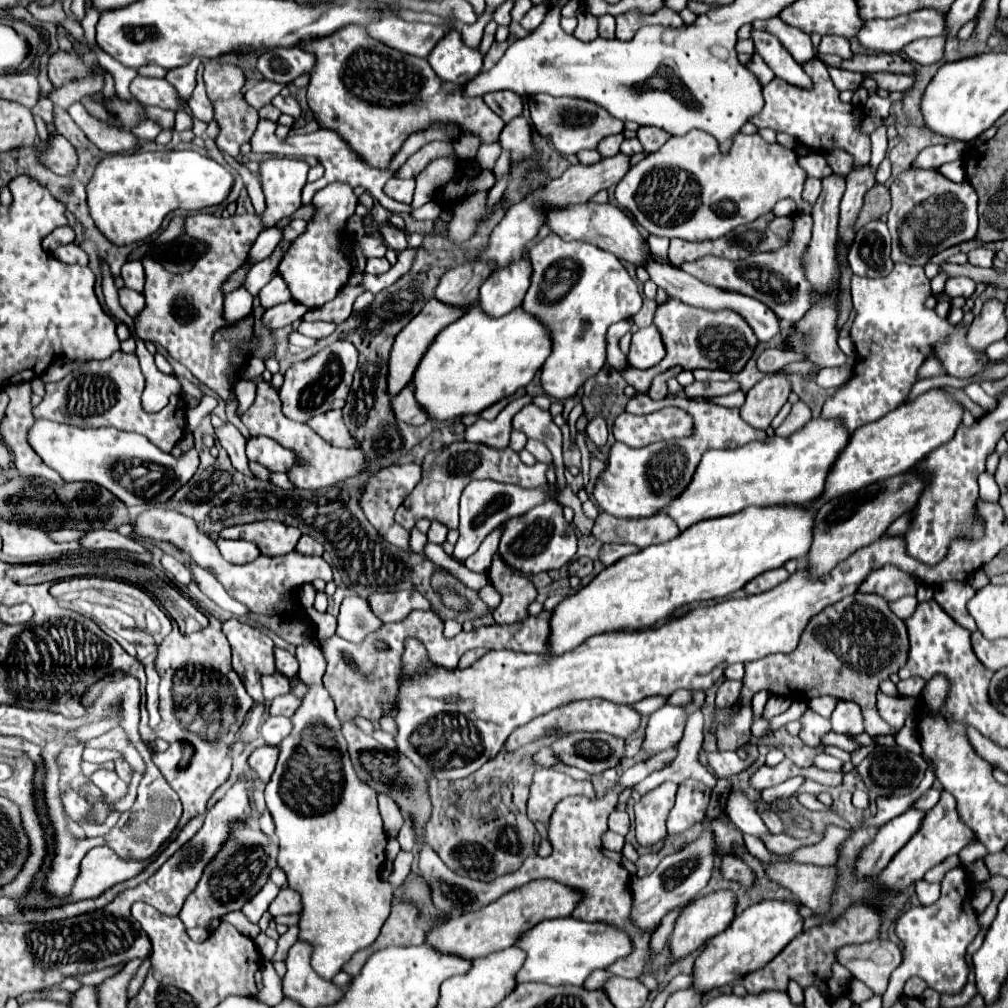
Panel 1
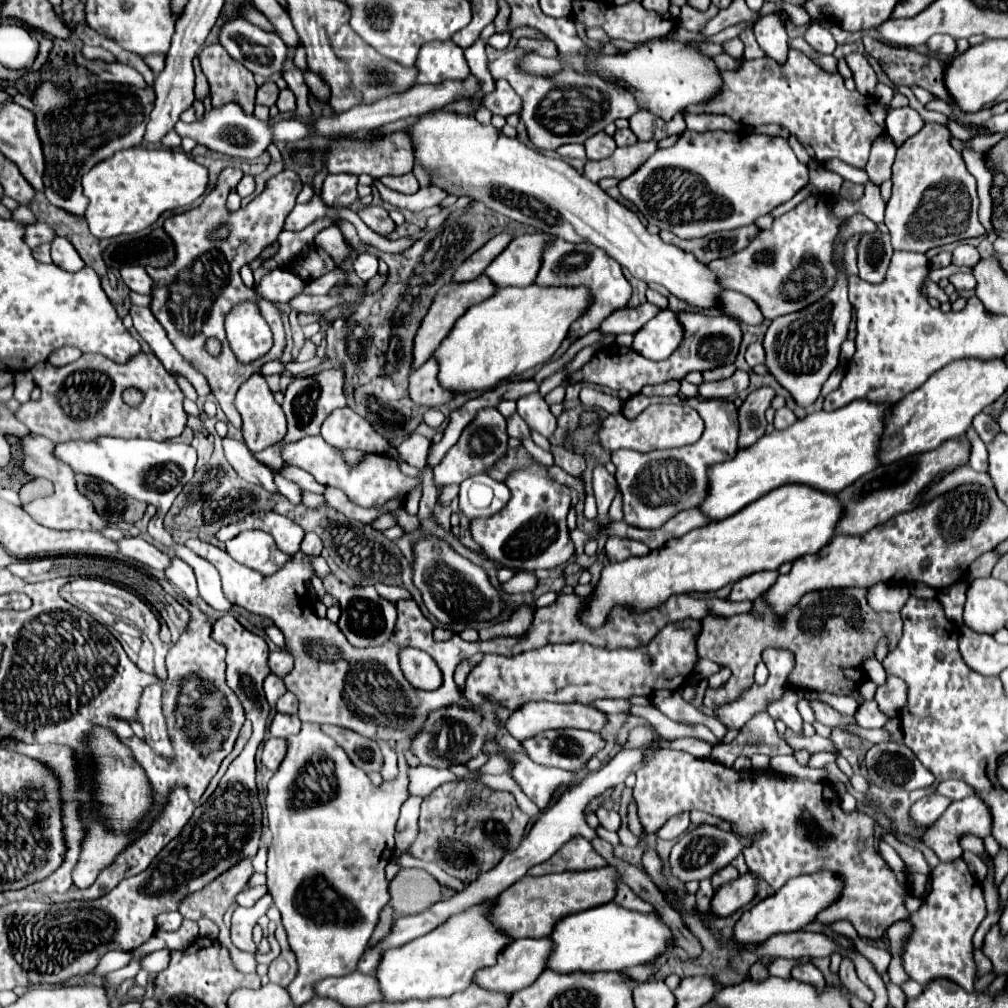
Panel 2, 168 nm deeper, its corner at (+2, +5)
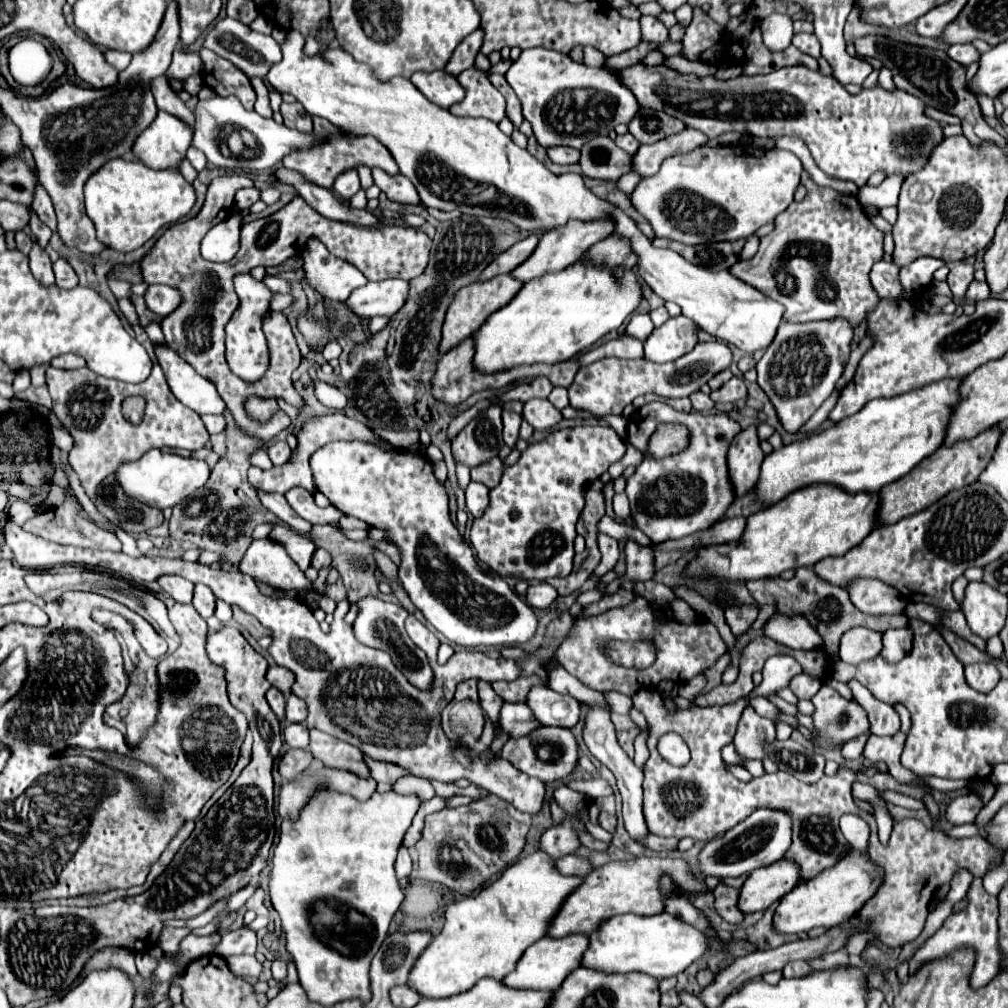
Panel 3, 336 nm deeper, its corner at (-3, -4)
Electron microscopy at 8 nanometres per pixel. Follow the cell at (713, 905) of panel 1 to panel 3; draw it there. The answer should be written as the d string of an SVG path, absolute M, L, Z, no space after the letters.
M781 859L769 867L753 871L739 895L739 909L743 913L763 911L773 901L779 901L801 881L801 871L795 861Z

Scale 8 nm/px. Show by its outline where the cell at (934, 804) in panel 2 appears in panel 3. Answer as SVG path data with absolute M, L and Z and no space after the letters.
M969 793L963 797L957 797L955 801L949 803L945 819L953 825L963 825L963 823L973 823L977 813L985 807L981 797L977 793Z

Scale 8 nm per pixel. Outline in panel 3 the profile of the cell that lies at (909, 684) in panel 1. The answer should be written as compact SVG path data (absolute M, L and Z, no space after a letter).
M849 681L847 687L851 689L853 693L853 699L857 703L861 703L869 715L869 721L871 721L871 733L873 735L879 735L879 737L887 737L887 735L895 735L901 727L901 721L899 721L899 713L877 701L865 687L861 687L861 683L857 681Z

